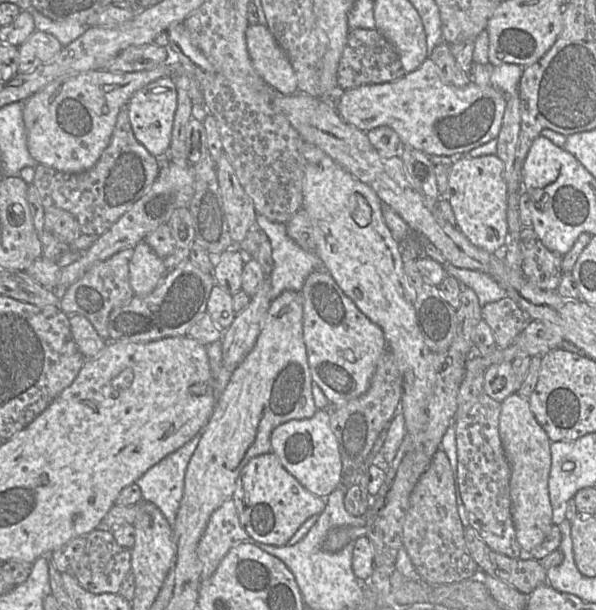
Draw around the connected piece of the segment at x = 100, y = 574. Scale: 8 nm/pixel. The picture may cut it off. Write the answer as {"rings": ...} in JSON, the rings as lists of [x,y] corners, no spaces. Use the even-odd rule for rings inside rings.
{"rings":[[[99,526],[86,535],[84,553],[74,573],[74,577],[83,589],[93,594],[116,594],[130,572],[131,549],[121,547],[114,539],[112,530]]]}

